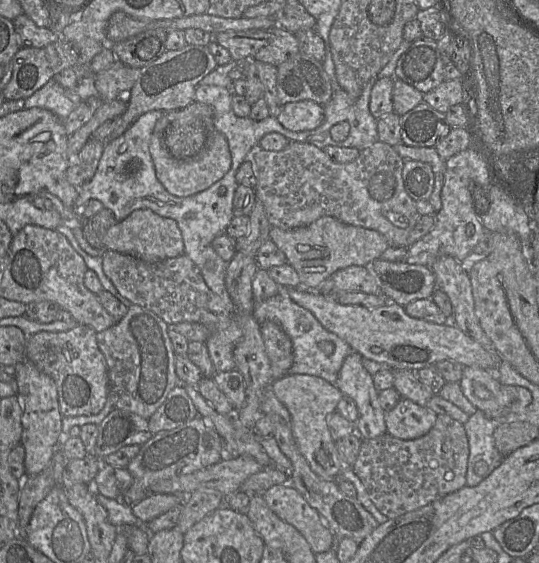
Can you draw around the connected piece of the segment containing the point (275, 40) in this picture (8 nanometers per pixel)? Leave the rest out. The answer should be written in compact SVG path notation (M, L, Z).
M278 25L264 30L271 30L270 42L255 53L255 60L279 66L292 56L300 53L295 34Z

